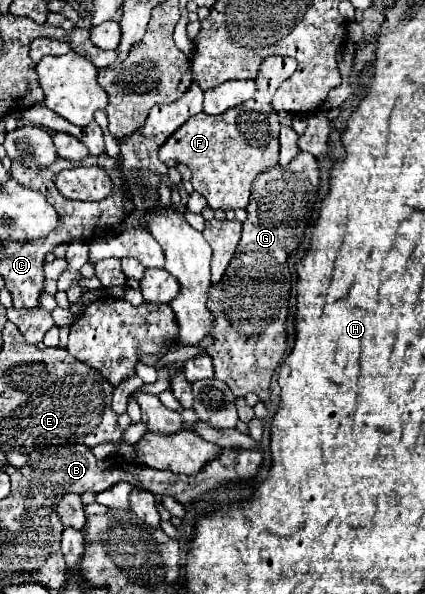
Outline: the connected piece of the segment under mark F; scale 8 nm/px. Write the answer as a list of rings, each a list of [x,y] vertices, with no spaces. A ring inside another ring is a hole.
[[[266,57],[256,77],[256,93],[250,101],[244,101],[242,105],[236,105],[222,115],[194,115],[160,147],[158,155],[162,161],[174,159],[192,171],[194,189],[206,197],[214,211],[244,209],[248,205],[254,179],[268,167],[278,165],[280,123],[278,113],[272,109],[270,101],[280,83],[292,77],[294,71],[296,61],[292,57]]]

